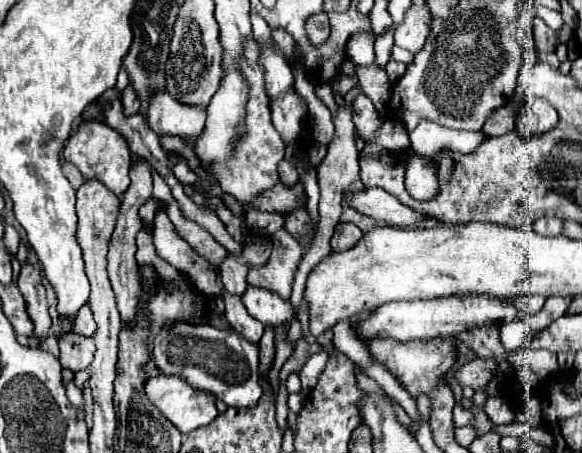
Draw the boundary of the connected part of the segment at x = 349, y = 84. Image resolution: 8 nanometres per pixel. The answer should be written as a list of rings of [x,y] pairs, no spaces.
[[[341,74],[339,78],[335,78],[335,82],[331,84],[331,88],[333,88],[335,94],[345,96],[351,88],[355,88],[355,84],[357,84],[357,76],[345,76],[345,74]]]

